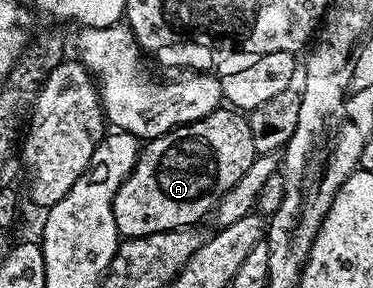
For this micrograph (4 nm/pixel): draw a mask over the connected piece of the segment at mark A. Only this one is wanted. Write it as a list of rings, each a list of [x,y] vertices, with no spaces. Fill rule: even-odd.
[[[220,108],[214,110],[209,116],[205,116],[201,120],[191,122],[188,126],[179,126],[176,130],[170,130],[168,134],[162,134],[159,138],[152,138],[139,151],[139,159],[137,164],[129,172],[129,176],[121,184],[121,188],[117,188],[115,199],[113,200],[113,216],[117,220],[117,228],[120,235],[124,239],[140,238],[141,236],[149,236],[153,232],[165,232],[166,230],[180,230],[183,226],[193,226],[202,223],[202,218],[212,213],[219,199],[223,197],[225,192],[229,192],[229,188],[233,188],[233,184],[237,184],[241,180],[241,176],[245,176],[245,172],[249,172],[249,168],[253,164],[253,160],[257,157],[253,148],[253,135],[249,133],[249,124],[246,117],[240,111],[234,108]]]

